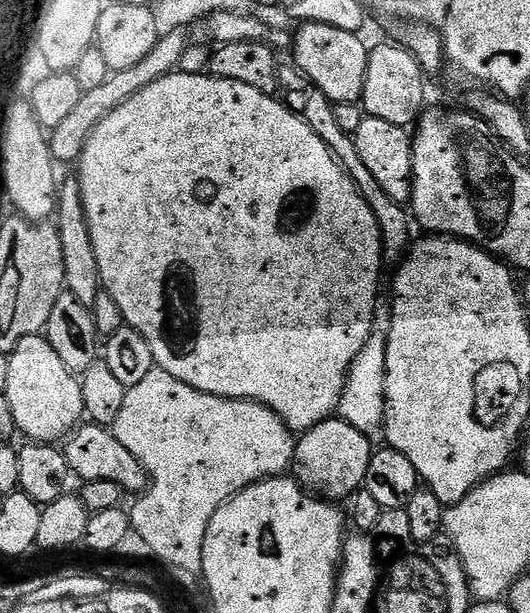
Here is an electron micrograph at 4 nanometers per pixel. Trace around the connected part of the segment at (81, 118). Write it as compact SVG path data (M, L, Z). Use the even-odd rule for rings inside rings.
M180 30L169 33L168 36L160 35L157 45L153 45L152 51L140 63L132 65L130 69L112 71L111 74L105 77L105 81L101 81L101 85L84 91L81 101L77 101L77 106L61 121L61 125L50 128L51 158L55 160L56 164L74 164L85 149L87 138L91 136L95 126L106 115L111 113L113 109L117 109L117 105L121 105L129 97L133 97L133 93L139 93L141 89L145 89L145 85L170 75L172 71L176 70L181 61L181 53L185 53L185 49L189 46L187 34L186 30Z

